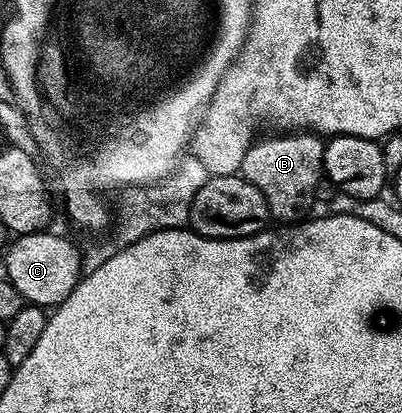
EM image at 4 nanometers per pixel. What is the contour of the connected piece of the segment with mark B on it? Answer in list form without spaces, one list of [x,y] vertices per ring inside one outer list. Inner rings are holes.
[[[277,132],[272,135],[274,138],[258,137],[253,145],[249,147],[249,151],[243,156],[241,161],[240,177],[247,179],[251,184],[255,184],[255,188],[259,188],[259,192],[263,192],[263,200],[267,200],[267,208],[269,209],[270,219],[276,220],[281,224],[296,224],[306,217],[312,211],[313,203],[317,201],[317,185],[323,180],[323,167],[325,164],[325,142],[318,135],[312,132]]]

